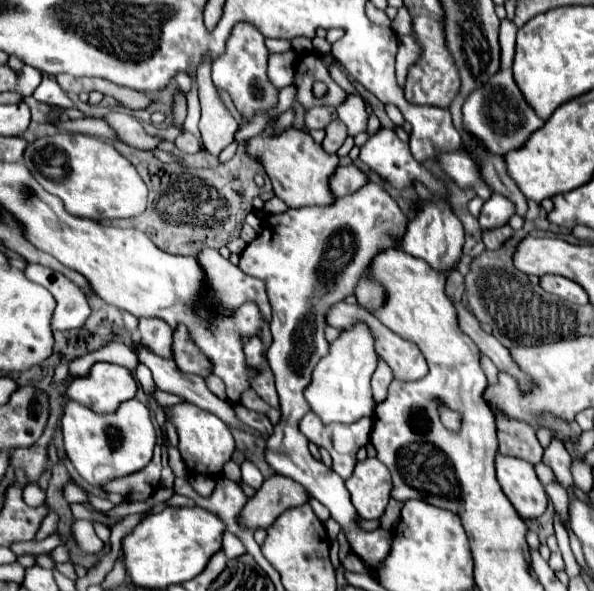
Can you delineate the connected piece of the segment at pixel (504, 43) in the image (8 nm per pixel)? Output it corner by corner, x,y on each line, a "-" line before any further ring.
510,19
500,21
500,65
502,65
502,69
512,67
516,31
518,31
518,27

